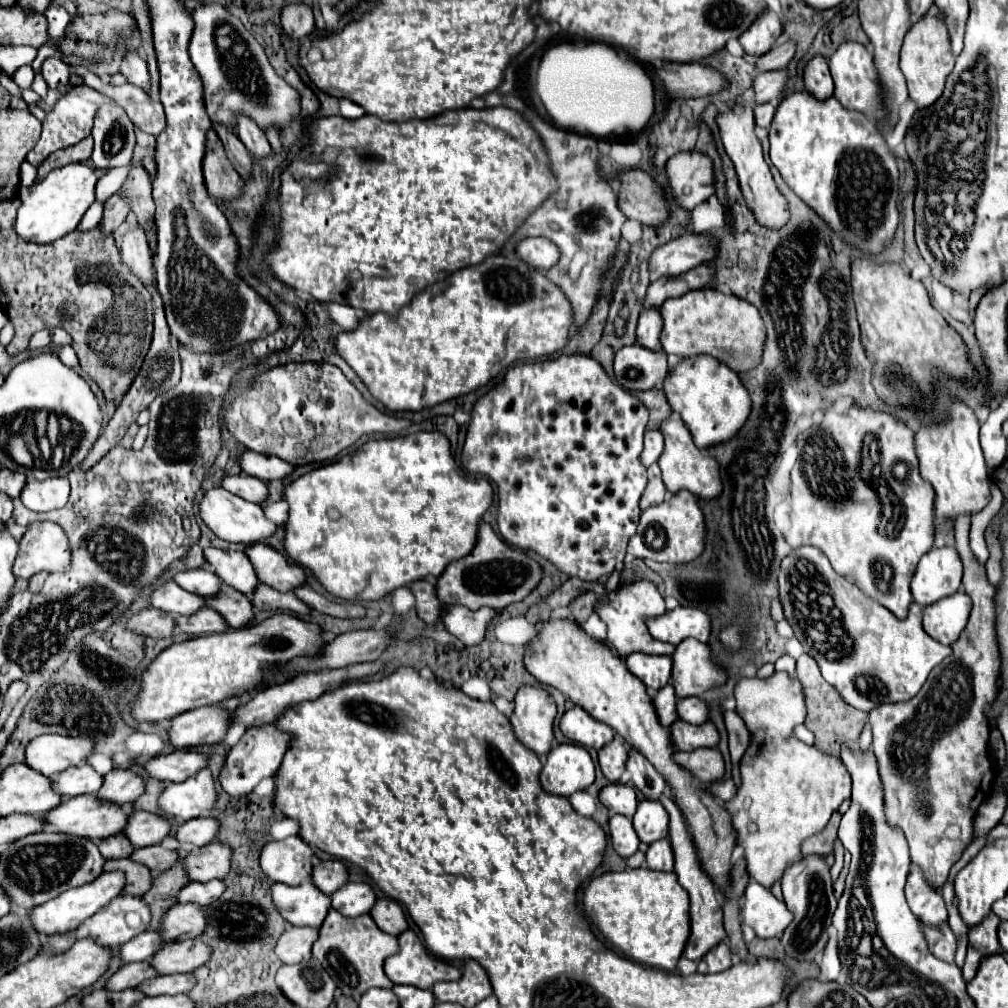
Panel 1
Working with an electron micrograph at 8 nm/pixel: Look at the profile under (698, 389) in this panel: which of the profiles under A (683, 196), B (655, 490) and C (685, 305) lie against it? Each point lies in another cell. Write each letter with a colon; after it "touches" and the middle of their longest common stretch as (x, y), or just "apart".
A: apart
B: apart
C: touches (716, 358)

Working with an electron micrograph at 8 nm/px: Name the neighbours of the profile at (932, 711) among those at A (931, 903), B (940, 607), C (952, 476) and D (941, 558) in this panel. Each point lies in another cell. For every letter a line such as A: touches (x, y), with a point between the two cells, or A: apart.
A: touches (925, 877)
B: touches (969, 614)
C: touches (961, 515)
D: touches (961, 563)

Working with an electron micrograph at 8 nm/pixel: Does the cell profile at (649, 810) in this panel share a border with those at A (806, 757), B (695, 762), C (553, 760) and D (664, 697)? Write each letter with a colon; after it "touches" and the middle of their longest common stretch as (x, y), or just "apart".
A: apart
B: apart
C: apart
D: apart

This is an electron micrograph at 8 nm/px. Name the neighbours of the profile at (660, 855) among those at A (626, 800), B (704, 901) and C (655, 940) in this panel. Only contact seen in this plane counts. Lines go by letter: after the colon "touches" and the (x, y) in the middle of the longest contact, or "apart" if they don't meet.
A: apart
B: touches (672, 852)
C: touches (658, 870)

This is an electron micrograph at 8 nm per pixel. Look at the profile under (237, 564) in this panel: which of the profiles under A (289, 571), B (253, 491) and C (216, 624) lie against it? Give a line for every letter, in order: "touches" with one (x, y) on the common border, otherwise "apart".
A: touches (252, 566)
B: apart
C: apart

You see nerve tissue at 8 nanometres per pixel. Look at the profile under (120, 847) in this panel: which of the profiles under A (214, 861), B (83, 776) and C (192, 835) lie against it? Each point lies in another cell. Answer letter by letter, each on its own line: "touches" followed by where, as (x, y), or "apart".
A: apart
B: apart
C: apart

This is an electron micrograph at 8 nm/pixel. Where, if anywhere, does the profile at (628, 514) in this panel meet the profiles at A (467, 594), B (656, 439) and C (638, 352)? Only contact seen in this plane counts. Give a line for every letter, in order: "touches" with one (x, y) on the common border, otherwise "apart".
A: touches (511, 544)
B: touches (642, 451)
C: touches (622, 386)

